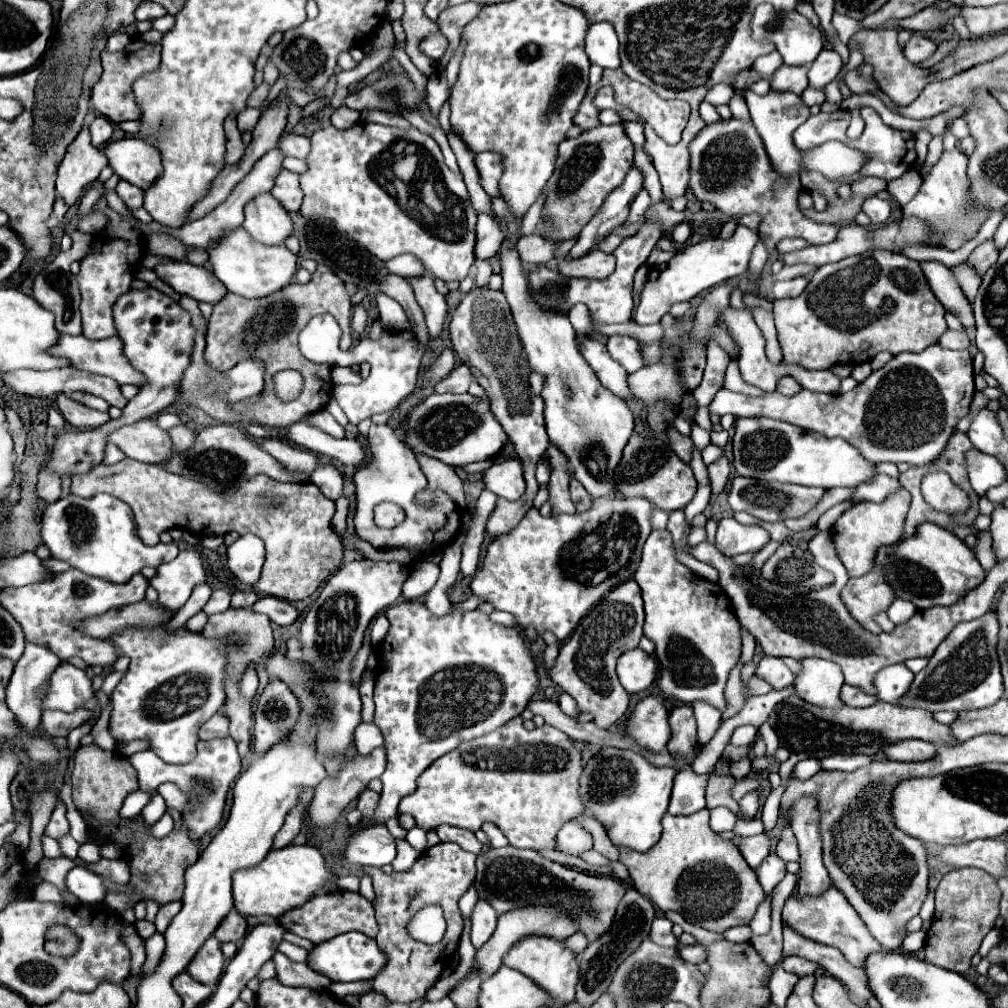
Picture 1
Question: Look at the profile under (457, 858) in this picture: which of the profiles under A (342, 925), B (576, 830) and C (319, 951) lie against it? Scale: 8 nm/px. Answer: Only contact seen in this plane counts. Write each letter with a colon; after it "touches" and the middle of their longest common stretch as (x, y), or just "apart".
A: touches (376, 920)
B: apart
C: touches (383, 955)

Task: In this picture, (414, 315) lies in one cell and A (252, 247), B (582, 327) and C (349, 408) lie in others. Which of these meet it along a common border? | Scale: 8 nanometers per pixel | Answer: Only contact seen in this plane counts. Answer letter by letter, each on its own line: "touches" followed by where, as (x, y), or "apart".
A: apart
B: apart
C: touches (420, 342)

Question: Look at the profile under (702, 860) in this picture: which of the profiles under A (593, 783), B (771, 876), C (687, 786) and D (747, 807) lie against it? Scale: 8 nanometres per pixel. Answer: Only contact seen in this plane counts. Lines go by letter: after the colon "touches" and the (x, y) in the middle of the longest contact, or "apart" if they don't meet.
A: touches (653, 846)
B: touches (759, 882)
C: touches (685, 814)
D: apart

